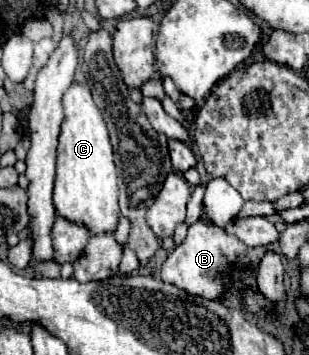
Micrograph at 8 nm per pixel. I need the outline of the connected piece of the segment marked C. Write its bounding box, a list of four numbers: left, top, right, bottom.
[53,83,119,233]

